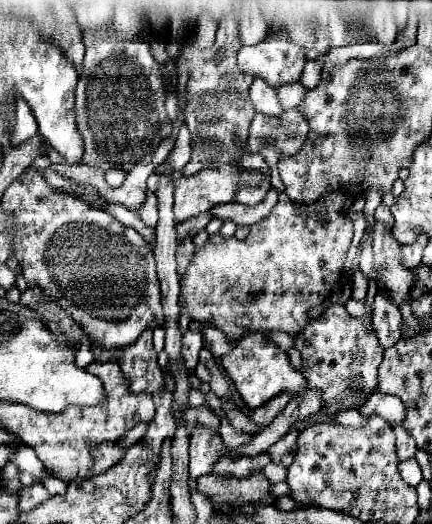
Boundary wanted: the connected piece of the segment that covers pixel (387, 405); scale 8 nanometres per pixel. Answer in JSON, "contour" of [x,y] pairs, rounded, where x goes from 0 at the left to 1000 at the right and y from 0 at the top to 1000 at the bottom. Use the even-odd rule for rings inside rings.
{"contour":[[[868,746],[863,754],[854,754],[845,773],[836,777],[836,792],[845,792],[845,796],[877,792],[905,815],[914,815],[914,811],[933,811],[938,773],[919,758],[910,758],[910,754],[887,754],[887,750]]]}

